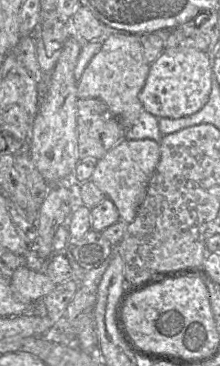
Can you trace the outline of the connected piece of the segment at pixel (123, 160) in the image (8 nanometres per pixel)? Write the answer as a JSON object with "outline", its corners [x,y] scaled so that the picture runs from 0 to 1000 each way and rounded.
{"outline":[[[564,380],[441,440],[405,495],[423,497],[477,530],[482,541],[523,557],[545,604],[591,609],[609,601],[655,544],[673,500],[723,437],[723,388],[691,380]]]}

